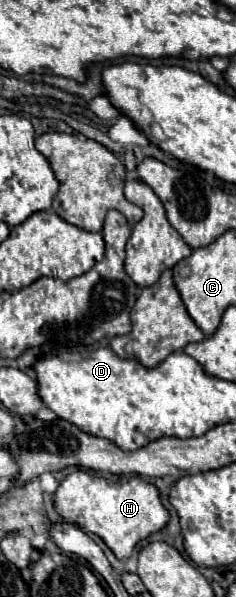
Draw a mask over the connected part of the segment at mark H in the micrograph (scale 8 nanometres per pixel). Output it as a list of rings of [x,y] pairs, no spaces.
[[[74,471],[70,473],[54,493],[54,507],[56,513],[72,523],[78,525],[86,533],[98,535],[118,559],[128,559],[138,545],[138,541],[146,539],[150,533],[160,531],[170,515],[160,503],[158,489],[140,477],[92,477],[88,471]]]

